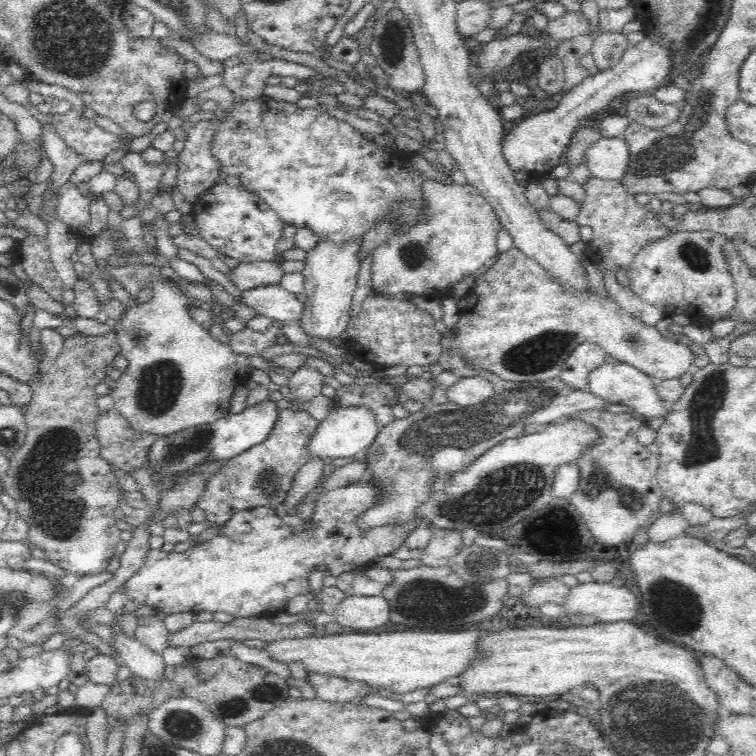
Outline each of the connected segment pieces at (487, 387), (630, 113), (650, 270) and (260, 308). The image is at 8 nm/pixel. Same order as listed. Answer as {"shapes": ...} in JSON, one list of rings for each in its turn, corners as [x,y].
{"shapes":[[[[472,374],[459,376],[454,384],[445,388],[447,400],[458,406],[479,405],[488,400],[493,393],[490,379]]],[[[654,93],[636,96],[624,103],[629,122],[638,122],[649,130],[661,130],[678,120],[680,107],[659,100]]],[[[673,230],[668,236],[651,242],[639,251],[627,269],[631,280],[630,290],[652,306],[661,309],[665,315],[685,314],[694,324],[710,326],[718,320],[730,318],[737,302],[737,290],[727,269],[719,244],[726,238],[710,232]]],[[[279,284],[244,291],[241,302],[276,322],[300,322],[306,310],[303,296],[290,294]]]]}

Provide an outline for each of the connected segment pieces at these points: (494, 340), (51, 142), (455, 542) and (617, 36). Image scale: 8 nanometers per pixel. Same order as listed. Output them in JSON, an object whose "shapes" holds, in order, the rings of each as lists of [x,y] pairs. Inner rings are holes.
{"shapes":[[[[512,245],[510,249],[498,253],[495,263],[477,278],[472,287],[474,310],[458,314],[458,320],[441,332],[440,349],[460,356],[464,362],[472,364],[473,368],[511,383],[545,381],[558,377],[564,359],[585,340],[598,344],[610,359],[638,367],[638,370],[650,375],[654,382],[680,378],[685,372],[693,375],[698,370],[693,365],[693,355],[688,346],[669,340],[656,327],[644,326],[636,317],[622,309],[616,296],[608,286],[605,287],[606,292],[600,294],[590,285],[574,286],[572,283],[558,281],[536,259]]],[[[45,124],[46,137],[44,140],[45,152],[44,156],[48,157],[53,166],[52,190],[54,186],[61,185],[67,178],[70,178],[72,172],[86,162],[86,155],[76,151],[69,146],[57,133],[52,129],[51,124]]],[[[436,529],[428,544],[422,548],[420,565],[439,568],[446,566],[463,546],[463,534],[453,530]]],[[[600,32],[589,50],[596,69],[602,71],[610,68],[612,64],[618,62],[627,46],[628,42],[624,33]]]]}

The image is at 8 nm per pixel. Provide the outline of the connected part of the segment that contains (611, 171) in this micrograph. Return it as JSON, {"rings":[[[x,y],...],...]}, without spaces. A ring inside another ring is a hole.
{"rings":[[[600,136],[585,150],[590,174],[605,179],[625,179],[630,148],[623,136]]]}

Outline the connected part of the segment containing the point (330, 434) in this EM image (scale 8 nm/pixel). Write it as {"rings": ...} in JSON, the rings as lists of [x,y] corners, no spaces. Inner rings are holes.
{"rings":[[[337,405],[316,425],[303,447],[310,458],[314,456],[320,460],[356,457],[359,452],[370,448],[378,436],[379,428],[375,424],[375,417],[365,408],[346,408]]]}

